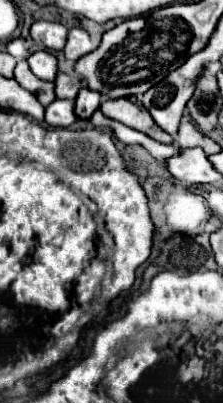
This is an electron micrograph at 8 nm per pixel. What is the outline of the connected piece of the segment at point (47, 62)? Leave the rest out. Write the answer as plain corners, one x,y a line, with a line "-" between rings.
34,51
32,55
28,55
28,65
32,69
32,73
36,73
36,77
44,79
44,81
54,81
56,77
56,57
48,51

